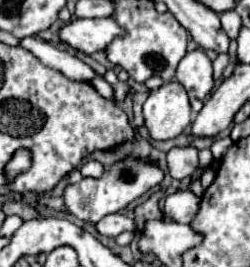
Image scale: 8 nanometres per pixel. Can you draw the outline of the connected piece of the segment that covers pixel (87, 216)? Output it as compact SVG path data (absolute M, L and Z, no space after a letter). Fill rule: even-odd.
M119 161L113 167L105 169L103 179L83 179L77 185L67 185L63 199L67 209L71 211L71 215L83 219L83 221L91 221L97 223L99 219L103 219L109 213L119 213L121 209L125 209L131 201L135 201L137 197L141 197L145 191L149 191L151 187L155 187L159 181L163 179L163 171L153 165L153 163L139 163L139 161Z

